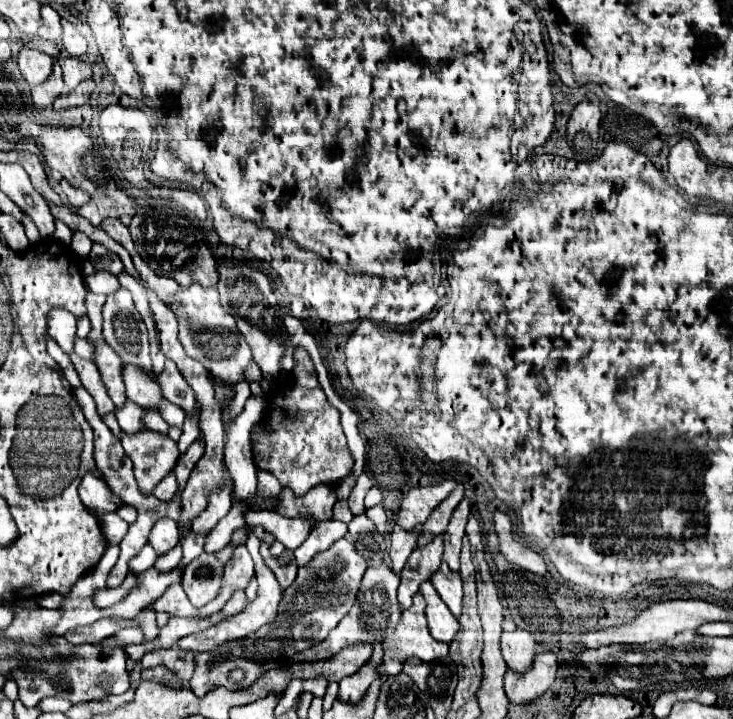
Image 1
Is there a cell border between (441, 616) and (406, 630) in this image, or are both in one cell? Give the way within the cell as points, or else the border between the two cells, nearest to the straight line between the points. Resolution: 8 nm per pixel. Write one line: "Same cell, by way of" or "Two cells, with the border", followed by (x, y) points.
Two cells, with the border (419, 592), (426, 601), (425, 613), (431, 637), (433, 637), (433, 639), (436, 639), (437, 641), (440, 641), (441, 643), (448, 644)

